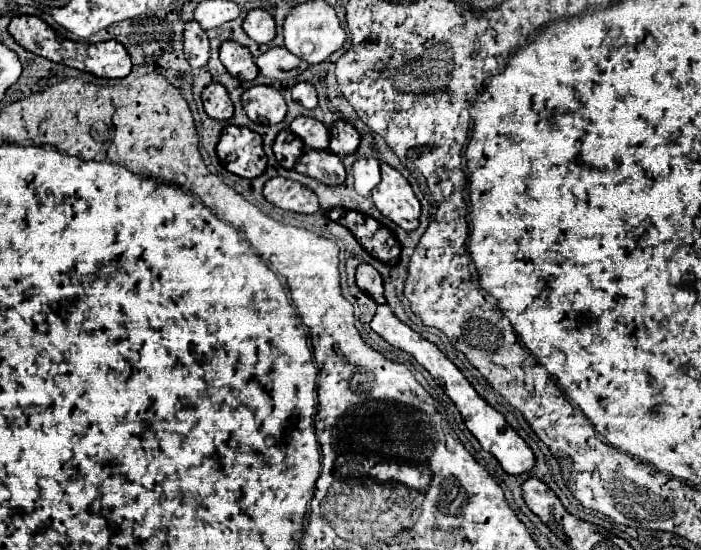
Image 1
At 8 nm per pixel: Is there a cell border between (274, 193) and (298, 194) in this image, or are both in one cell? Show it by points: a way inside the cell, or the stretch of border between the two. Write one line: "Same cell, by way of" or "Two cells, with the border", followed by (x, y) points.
Same cell, by way of (278, 194), (292, 192)

